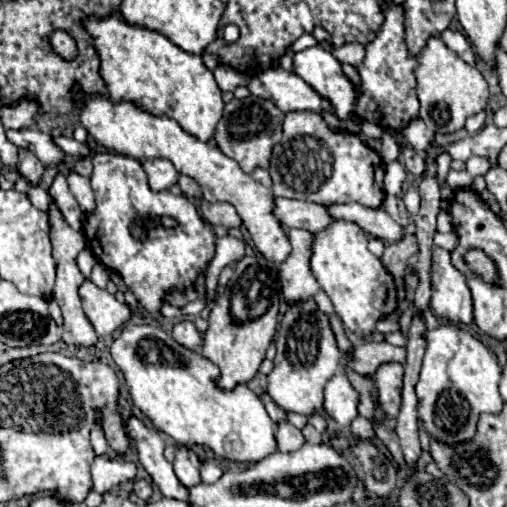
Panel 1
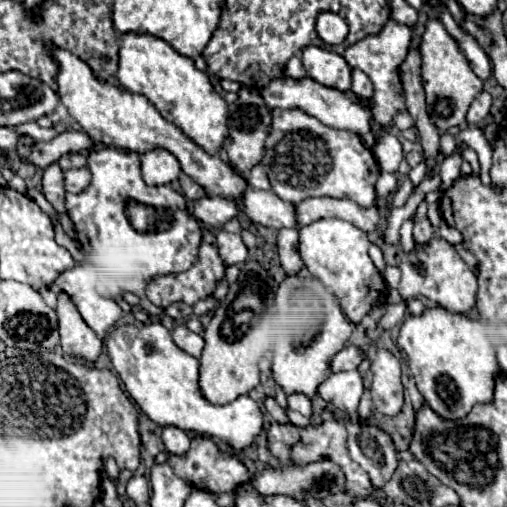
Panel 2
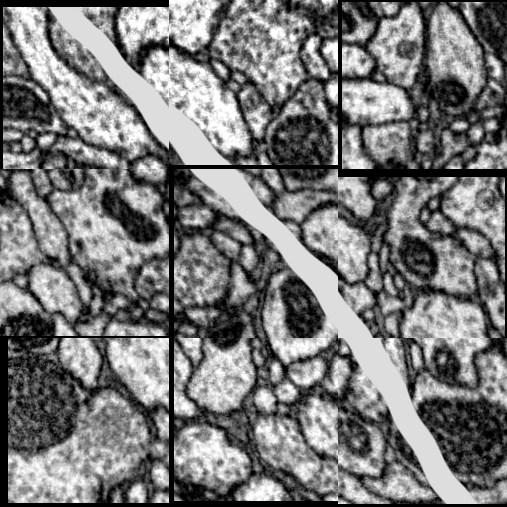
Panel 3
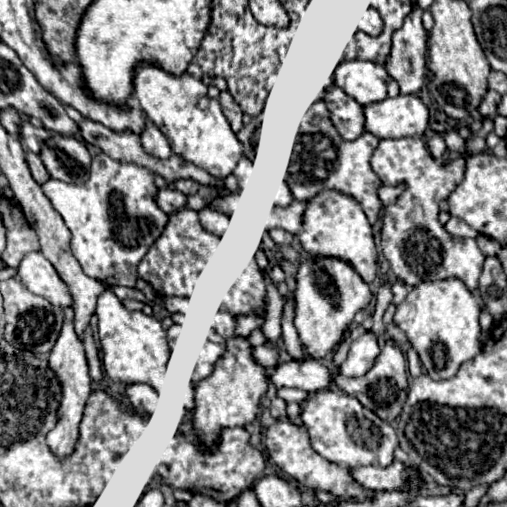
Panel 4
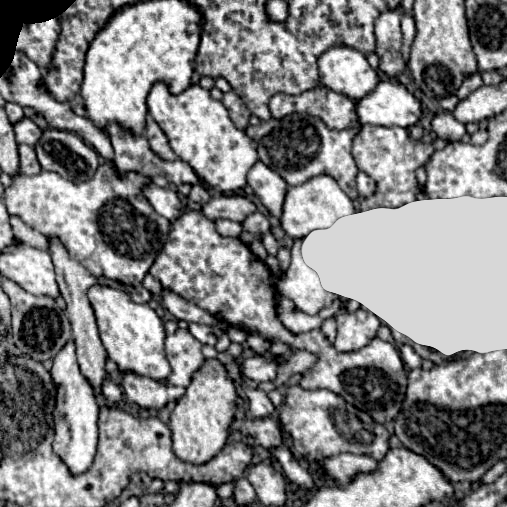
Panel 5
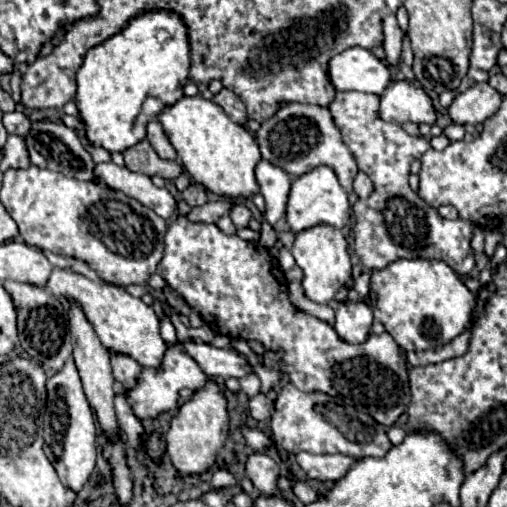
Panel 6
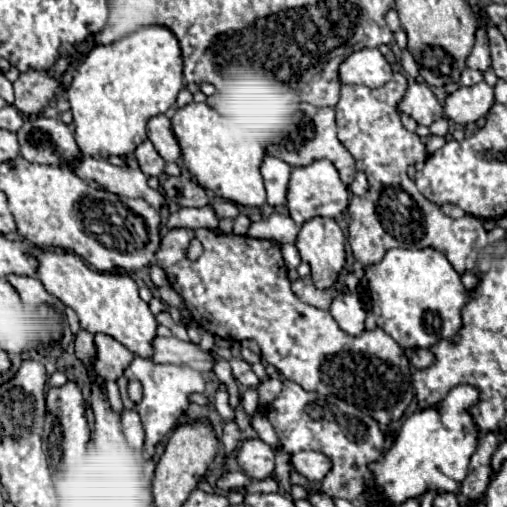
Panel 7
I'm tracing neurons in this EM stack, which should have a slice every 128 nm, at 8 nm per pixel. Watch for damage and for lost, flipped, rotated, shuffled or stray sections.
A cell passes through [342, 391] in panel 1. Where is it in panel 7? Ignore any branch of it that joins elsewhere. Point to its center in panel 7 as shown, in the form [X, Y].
[346, 309]

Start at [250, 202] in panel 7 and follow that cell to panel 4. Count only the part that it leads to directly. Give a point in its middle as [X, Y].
[196, 128]

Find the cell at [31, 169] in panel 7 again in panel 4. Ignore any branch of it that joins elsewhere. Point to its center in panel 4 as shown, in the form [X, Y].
[115, 220]

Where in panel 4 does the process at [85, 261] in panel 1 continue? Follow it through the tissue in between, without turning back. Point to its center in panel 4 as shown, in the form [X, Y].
[21, 238]

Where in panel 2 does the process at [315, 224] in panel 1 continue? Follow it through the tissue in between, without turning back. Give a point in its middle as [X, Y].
[263, 207]

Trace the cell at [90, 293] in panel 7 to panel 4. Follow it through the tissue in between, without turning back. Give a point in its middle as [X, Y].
[136, 350]

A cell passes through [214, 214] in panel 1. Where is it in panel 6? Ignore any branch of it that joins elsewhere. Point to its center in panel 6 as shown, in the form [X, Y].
[137, 186]

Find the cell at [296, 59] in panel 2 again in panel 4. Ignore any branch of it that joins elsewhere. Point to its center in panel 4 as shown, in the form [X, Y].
[348, 115]

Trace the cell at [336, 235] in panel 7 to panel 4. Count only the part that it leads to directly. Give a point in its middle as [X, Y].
[329, 294]

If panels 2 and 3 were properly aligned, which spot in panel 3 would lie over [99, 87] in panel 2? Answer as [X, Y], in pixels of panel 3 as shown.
[93, 100]

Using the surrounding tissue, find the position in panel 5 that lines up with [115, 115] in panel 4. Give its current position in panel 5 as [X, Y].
[124, 119]

